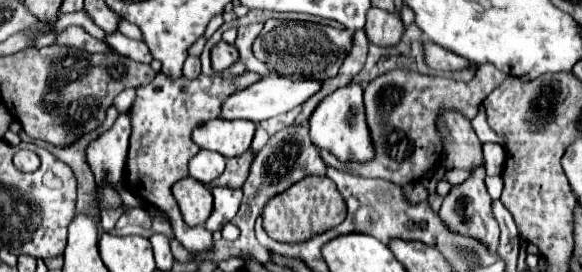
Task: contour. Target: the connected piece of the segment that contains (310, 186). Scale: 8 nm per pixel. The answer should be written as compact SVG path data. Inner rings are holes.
M311 176L295 182L283 194L275 194L271 202L263 208L263 228L267 234L279 242L301 242L309 240L313 234L329 230L345 220L347 206L337 186L327 176Z

